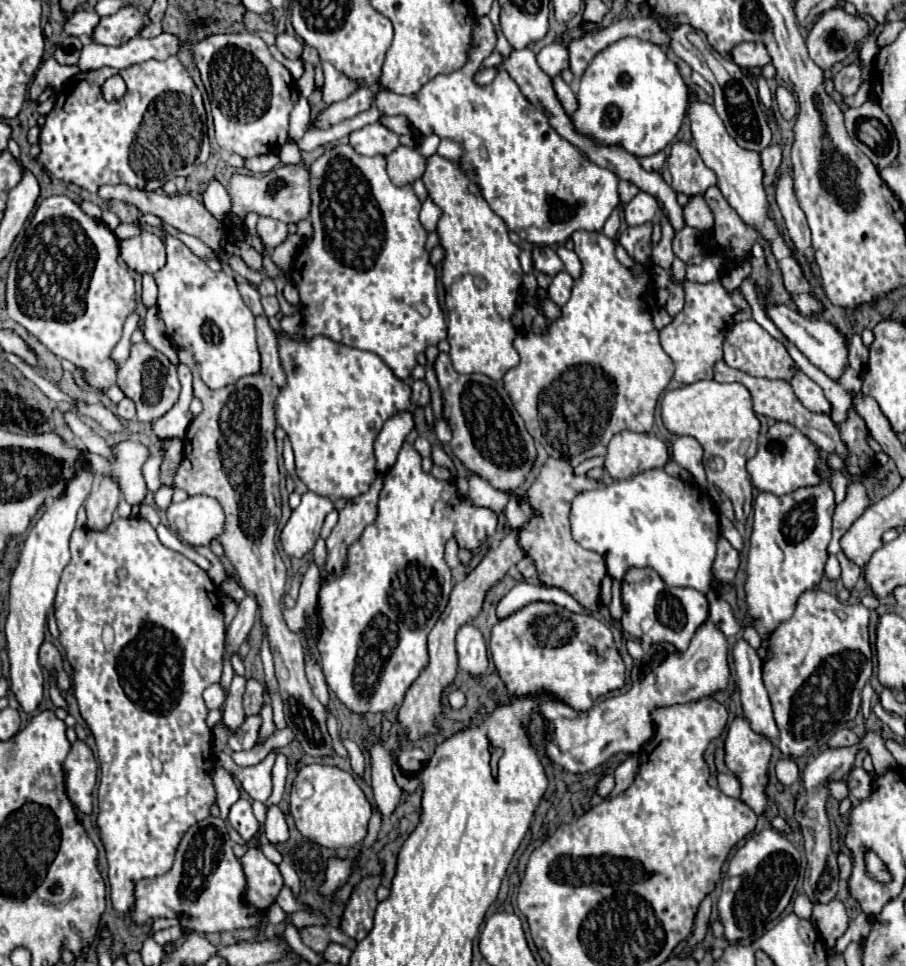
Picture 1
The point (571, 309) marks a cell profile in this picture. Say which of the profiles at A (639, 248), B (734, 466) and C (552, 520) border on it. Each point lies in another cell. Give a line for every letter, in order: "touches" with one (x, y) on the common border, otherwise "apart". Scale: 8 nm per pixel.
A: touches (640, 261)
B: touches (663, 392)
C: touches (562, 459)

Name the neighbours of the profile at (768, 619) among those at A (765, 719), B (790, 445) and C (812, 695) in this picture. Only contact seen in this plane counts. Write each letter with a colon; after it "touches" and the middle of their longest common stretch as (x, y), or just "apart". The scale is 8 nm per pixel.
A: touches (759, 655)
B: touches (795, 490)
C: touches (784, 621)

